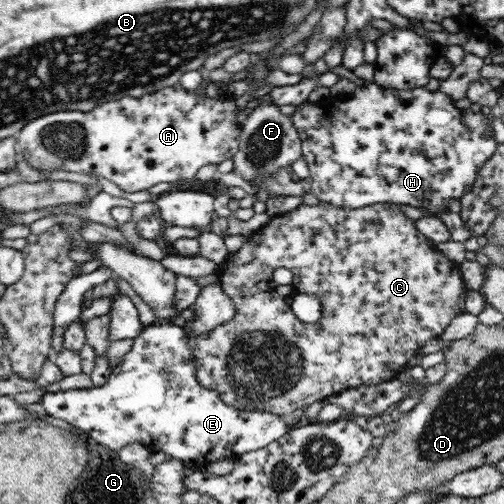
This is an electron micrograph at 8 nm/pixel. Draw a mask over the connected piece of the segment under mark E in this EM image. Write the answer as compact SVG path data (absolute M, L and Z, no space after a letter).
M162 323L154 324L154 326L148 326L144 329L144 332L134 339L134 344L130 352L124 354L121 358L120 364L112 369L112 374L108 378L108 381L100 387L92 387L87 389L66 390L60 392L44 392L38 403L45 410L46 416L52 416L52 418L58 418L58 420L64 420L68 424L76 427L86 434L90 434L91 438L100 442L103 446L110 448L116 452L119 449L127 446L128 444L139 442L150 449L150 452L164 452L168 458L178 459L188 462L194 461L201 466L205 466L214 460L220 460L224 458L236 458L242 454L253 452L260 448L266 448L271 443L275 443L276 440L280 440L284 434L289 431L289 426L285 423L281 416L258 411L248 410L236 410L229 407L228 404L222 402L222 399L218 396L218 393L211 392L206 388L203 388L200 383L196 381L196 364L192 359L192 352L188 343L189 337L185 334L185 331L180 326Z

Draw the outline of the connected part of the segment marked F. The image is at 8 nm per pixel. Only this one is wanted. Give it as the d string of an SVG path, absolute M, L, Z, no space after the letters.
M266 99L258 100L259 106L250 110L241 124L238 152L233 156L235 167L233 172L250 183L258 176L268 176L282 166L291 166L302 156L302 141L298 129L293 125L291 115L280 111L274 103L266 103Z

